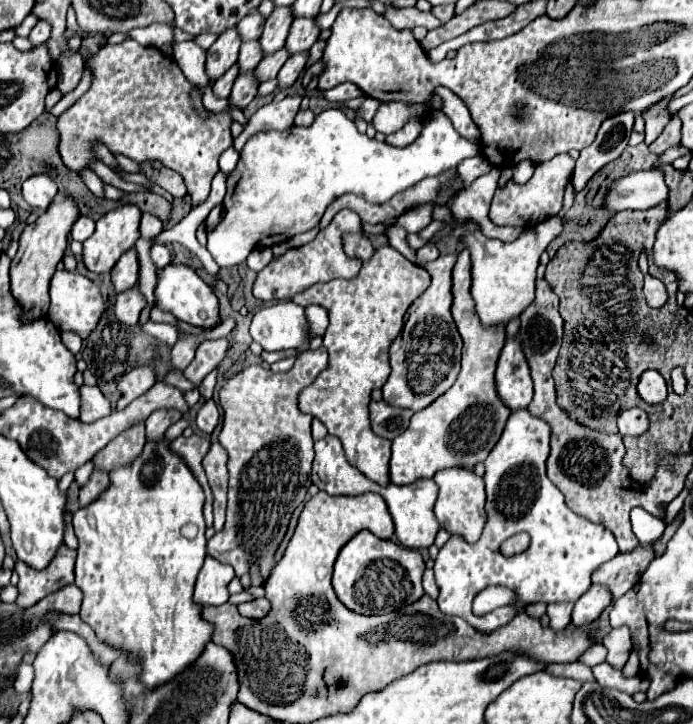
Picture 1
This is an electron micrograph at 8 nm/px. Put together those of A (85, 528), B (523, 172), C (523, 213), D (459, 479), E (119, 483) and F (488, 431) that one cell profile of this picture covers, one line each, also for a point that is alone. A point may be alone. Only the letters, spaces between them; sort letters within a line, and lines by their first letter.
A E
B
C
D
F

